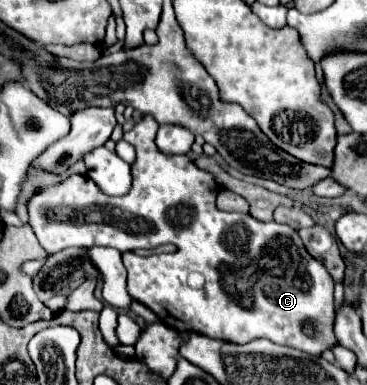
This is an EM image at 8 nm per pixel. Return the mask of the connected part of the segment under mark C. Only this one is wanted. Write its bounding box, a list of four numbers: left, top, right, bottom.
[29,116,337,354]

